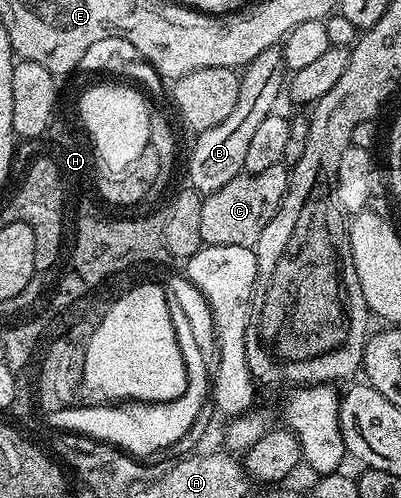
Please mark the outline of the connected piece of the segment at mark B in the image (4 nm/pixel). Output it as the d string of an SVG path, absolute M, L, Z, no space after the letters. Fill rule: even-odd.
M278 47L266 49L255 57L240 75L237 106L229 112L229 116L213 128L200 131L189 156L187 166L188 185L198 191L201 196L212 194L244 171L246 150L265 116L271 114L279 92L282 93L285 82L285 67L282 51Z

